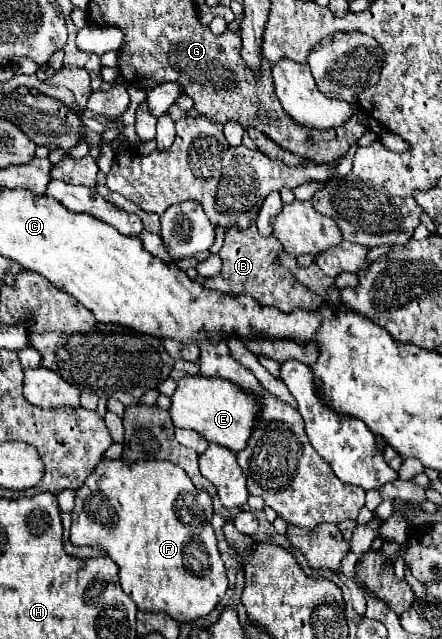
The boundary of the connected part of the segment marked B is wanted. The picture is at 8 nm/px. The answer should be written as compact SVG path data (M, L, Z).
M251 224L247 230L229 228L225 232L225 244L219 252L223 260L223 268L217 276L205 280L205 288L217 290L223 294L239 296L239 294L251 294L261 306L275 306L281 312L293 312L293 310L317 310L323 304L323 298L315 292L311 292L305 284L301 284L295 274L291 274L281 262L279 256L283 254L283 246L277 238L267 236L263 238L257 232L257 226Z

